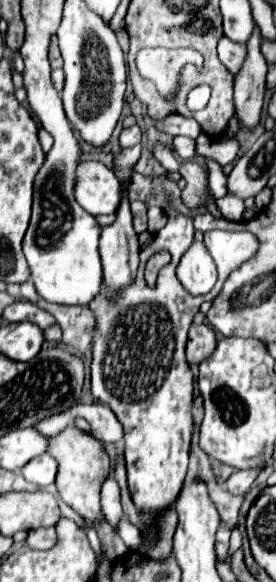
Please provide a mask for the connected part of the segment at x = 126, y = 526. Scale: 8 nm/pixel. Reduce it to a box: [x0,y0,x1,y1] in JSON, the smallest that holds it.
[117,517,141,549]

